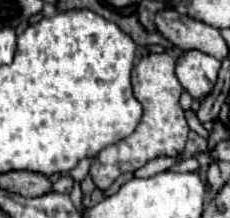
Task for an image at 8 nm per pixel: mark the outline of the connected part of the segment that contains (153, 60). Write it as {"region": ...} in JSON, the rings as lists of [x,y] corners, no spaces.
{"region":[[[162,52],[162,54],[144,56],[134,66],[132,88],[134,88],[136,100],[140,100],[140,104],[144,108],[144,114],[142,114],[138,128],[128,138],[116,142],[112,146],[106,146],[104,150],[98,152],[98,156],[90,168],[90,176],[96,184],[96,188],[106,190],[120,174],[134,172],[140,166],[144,166],[146,162],[150,162],[152,158],[180,156],[184,152],[190,130],[188,130],[188,124],[184,118],[184,110],[178,104],[178,98],[184,88],[180,86],[180,82],[174,76],[174,64],[176,64],[176,58]]]}

